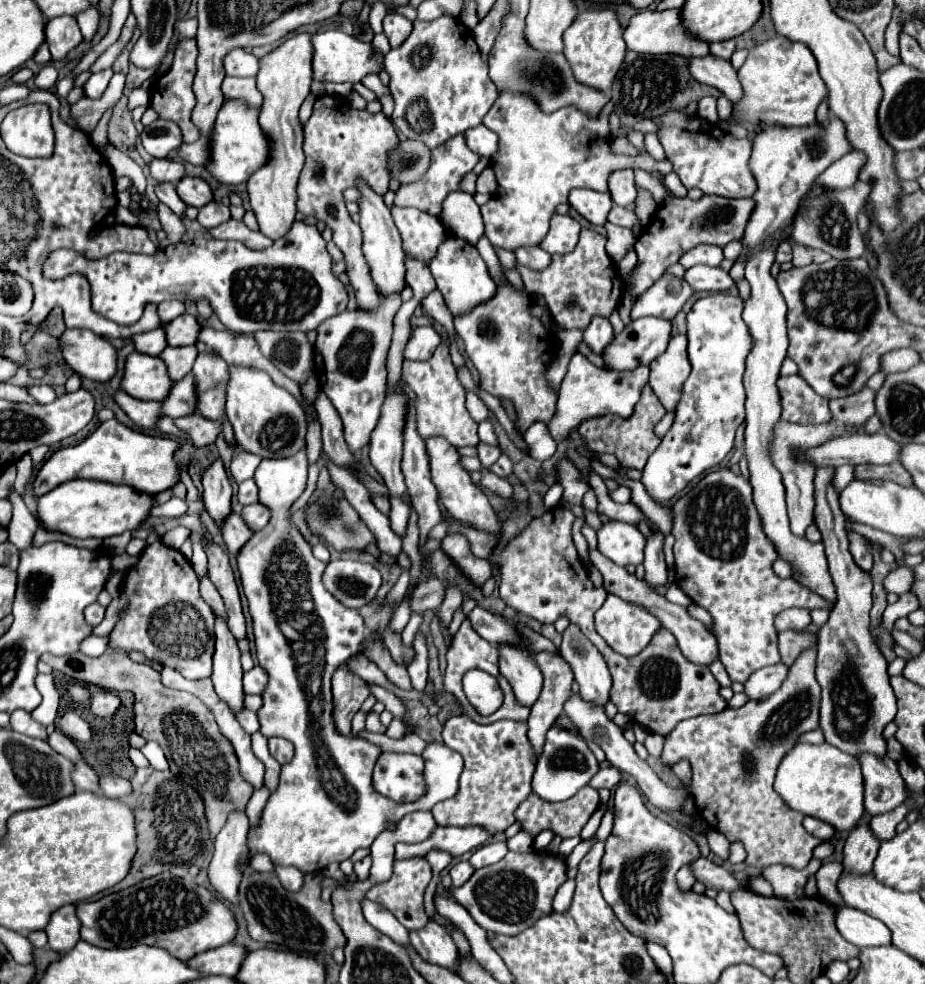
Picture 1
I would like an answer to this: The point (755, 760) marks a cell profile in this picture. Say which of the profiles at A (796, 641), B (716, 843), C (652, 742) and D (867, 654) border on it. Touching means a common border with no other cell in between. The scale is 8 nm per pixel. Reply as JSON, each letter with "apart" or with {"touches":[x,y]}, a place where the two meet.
{"A":{"touches":[800,652]},"B":{"touches":[720,833]},"C":{"touches":[662,748]},"D":{"touches":[818,683]}}

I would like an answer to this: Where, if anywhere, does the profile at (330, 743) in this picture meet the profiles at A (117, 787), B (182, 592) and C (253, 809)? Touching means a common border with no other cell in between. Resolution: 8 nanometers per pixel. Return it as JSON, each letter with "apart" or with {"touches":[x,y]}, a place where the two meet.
{"A":"apart","B":"apart","C":{"touches":[262,812]}}

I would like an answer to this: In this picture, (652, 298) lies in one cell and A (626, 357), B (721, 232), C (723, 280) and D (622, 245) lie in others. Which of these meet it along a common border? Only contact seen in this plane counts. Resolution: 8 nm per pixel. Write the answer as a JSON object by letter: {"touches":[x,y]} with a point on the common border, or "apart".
{"A":{"touches":[653,316]},"B":{"touches":[649,287]},"C":{"touches":[689,284]},"D":"apart"}

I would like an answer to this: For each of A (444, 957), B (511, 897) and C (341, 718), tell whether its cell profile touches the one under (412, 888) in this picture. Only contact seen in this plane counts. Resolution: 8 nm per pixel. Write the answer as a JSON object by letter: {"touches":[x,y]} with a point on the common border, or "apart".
{"A":{"touches":[419,928]},"B":"apart","C":"apart"}

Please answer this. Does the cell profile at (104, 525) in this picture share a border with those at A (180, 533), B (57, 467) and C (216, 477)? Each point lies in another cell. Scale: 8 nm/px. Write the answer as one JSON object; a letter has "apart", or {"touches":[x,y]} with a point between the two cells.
{"A":"apart","B":{"touches":[98,480]},"C":"apart"}

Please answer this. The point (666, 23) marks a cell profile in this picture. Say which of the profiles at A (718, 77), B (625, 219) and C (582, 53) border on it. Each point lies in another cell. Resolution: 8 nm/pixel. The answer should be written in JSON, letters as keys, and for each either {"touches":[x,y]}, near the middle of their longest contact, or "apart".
{"A":{"touches":[699,57]},"B":"apart","C":{"touches":[623,39]}}

